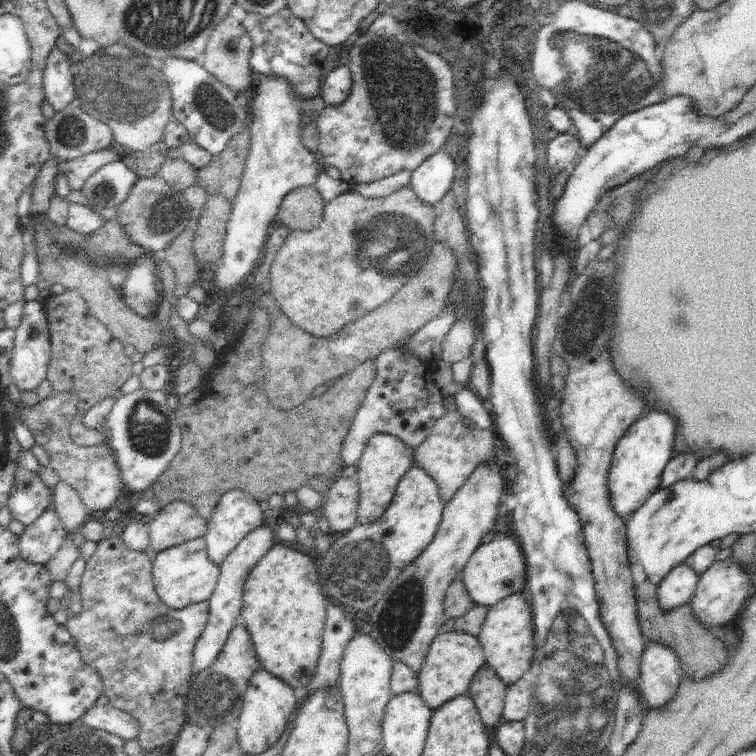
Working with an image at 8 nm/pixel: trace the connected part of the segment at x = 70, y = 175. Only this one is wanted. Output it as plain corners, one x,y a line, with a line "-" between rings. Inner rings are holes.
108,148
66,161
63,163
63,170
66,174
66,180
68,181
70,191
80,191
94,172
97,172
107,163
118,160
121,160
120,156
116,154
114,150

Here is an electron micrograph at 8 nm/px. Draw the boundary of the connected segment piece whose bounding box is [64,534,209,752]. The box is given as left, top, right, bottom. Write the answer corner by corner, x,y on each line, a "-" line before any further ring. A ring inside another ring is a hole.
115,534
109,540
101,541
76,586
82,612
70,616
64,625
75,639
75,648
83,662
99,672
103,694
109,702
128,712
139,723
137,740
143,752
154,752
156,748
175,741
186,724
184,700
192,684
193,651
209,616
208,601
180,610
165,606
155,592
151,573
152,560
146,552
127,548

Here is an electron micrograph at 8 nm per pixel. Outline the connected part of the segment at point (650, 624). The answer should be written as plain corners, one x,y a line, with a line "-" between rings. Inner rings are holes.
646,581
635,587
635,594
637,597
637,614
638,625
641,627
641,634
646,640
658,641
668,647
671,647
680,658
684,676
690,678
704,678
716,670
720,670
728,658
726,646
722,640
718,640
709,629
706,629
693,614
690,602
684,604
682,607
664,612
659,604
659,585
652,584
-
716,638
716,640
714,640
-
708,652
714,652
712,656
-
718,654
718,658
716,658

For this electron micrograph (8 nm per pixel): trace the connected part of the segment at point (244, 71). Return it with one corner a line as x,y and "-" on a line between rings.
227,16
212,32
198,64
232,92
250,94
255,85
251,78
253,75
253,69
250,65
252,46
252,38
249,38
248,32
241,26
240,22
232,16

